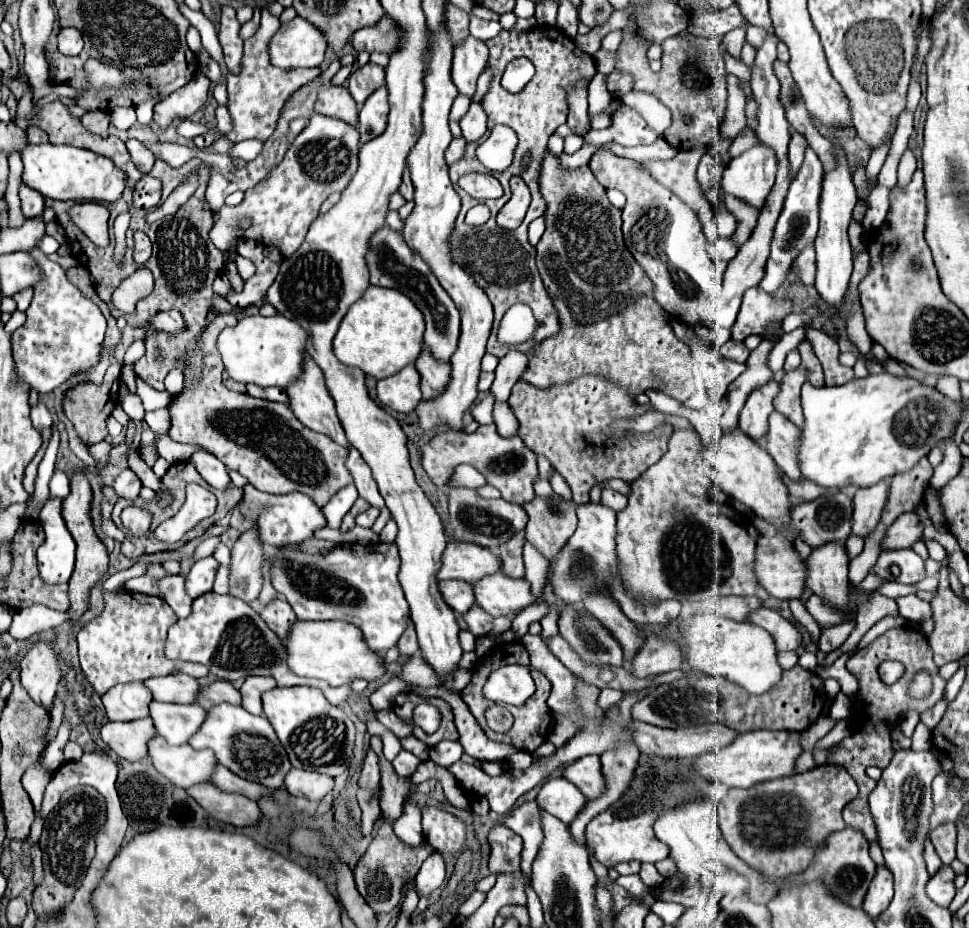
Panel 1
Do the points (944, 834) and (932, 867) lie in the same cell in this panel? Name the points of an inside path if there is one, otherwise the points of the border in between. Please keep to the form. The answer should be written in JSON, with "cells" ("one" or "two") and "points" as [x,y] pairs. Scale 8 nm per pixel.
{"cells":"two","points":[[929,839],[931,840],[931,843],[934,845],[937,855],[939,855],[941,861],[944,864]]}

